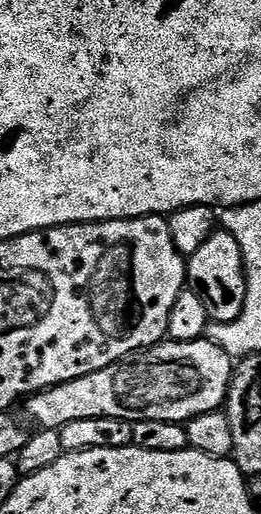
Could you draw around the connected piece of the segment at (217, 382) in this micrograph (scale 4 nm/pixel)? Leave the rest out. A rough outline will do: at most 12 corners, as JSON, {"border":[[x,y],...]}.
{"border":[[163,340],[25,402],[38,429],[225,406],[235,362]]}

